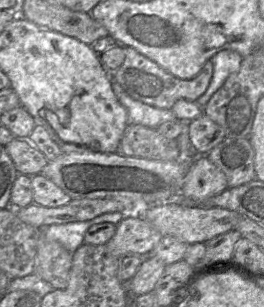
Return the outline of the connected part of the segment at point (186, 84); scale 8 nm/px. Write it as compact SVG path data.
M125 47L123 64L111 74L111 81L115 81L132 98L149 105L171 109L179 99L196 101L207 89L213 74L213 64L207 60L200 72L191 79L181 79L159 66L155 61L146 57L132 47Z

